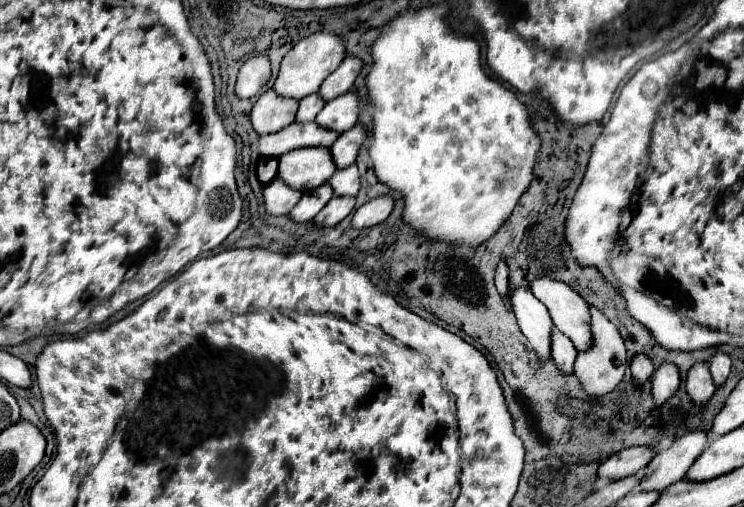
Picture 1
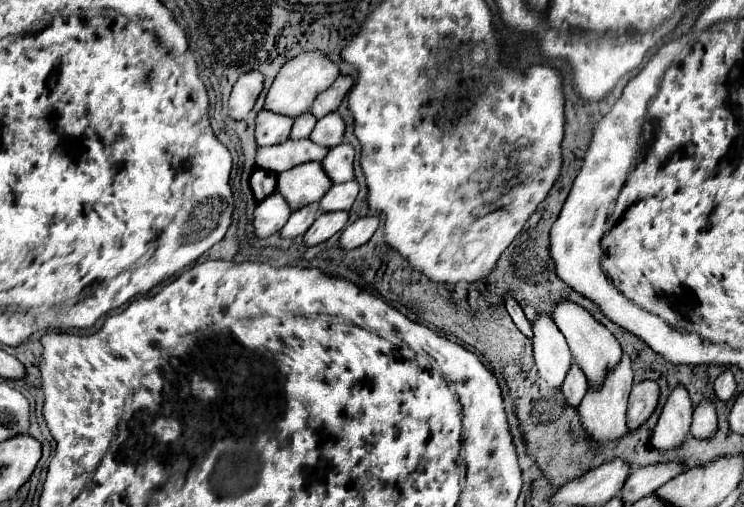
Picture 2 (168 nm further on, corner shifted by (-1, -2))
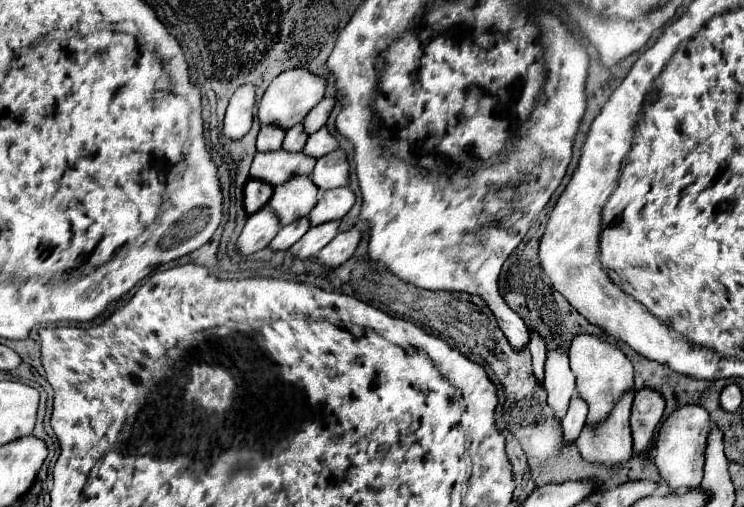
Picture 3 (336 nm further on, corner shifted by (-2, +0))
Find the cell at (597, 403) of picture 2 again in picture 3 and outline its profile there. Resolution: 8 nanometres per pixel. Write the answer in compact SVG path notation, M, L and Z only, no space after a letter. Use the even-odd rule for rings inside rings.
M625 395L607 417L607 421L599 423L597 427L585 425L581 437L577 439L577 447L587 463L617 469L633 457L633 439L629 425L631 403L633 395Z

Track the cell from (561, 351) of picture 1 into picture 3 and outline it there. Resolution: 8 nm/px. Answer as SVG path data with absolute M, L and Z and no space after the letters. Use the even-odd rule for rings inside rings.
M581 397L571 399L569 411L561 421L563 427L563 441L565 443L575 443L581 429L585 427L585 417L587 417L587 403Z

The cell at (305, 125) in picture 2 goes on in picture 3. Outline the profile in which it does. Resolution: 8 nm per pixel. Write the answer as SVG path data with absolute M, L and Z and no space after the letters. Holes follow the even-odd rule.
M295 125L287 131L287 135L283 139L283 149L291 151L291 153L299 153L299 151L303 151L305 141L307 141L307 135L303 131L303 125Z

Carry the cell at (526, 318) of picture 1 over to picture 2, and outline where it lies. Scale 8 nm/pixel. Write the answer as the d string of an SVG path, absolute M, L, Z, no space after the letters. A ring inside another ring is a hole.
M540 313L532 321L532 345L534 345L534 359L540 377L550 387L560 387L566 371L572 363L570 349L566 345L566 339L562 337L562 331L552 321L550 315Z

